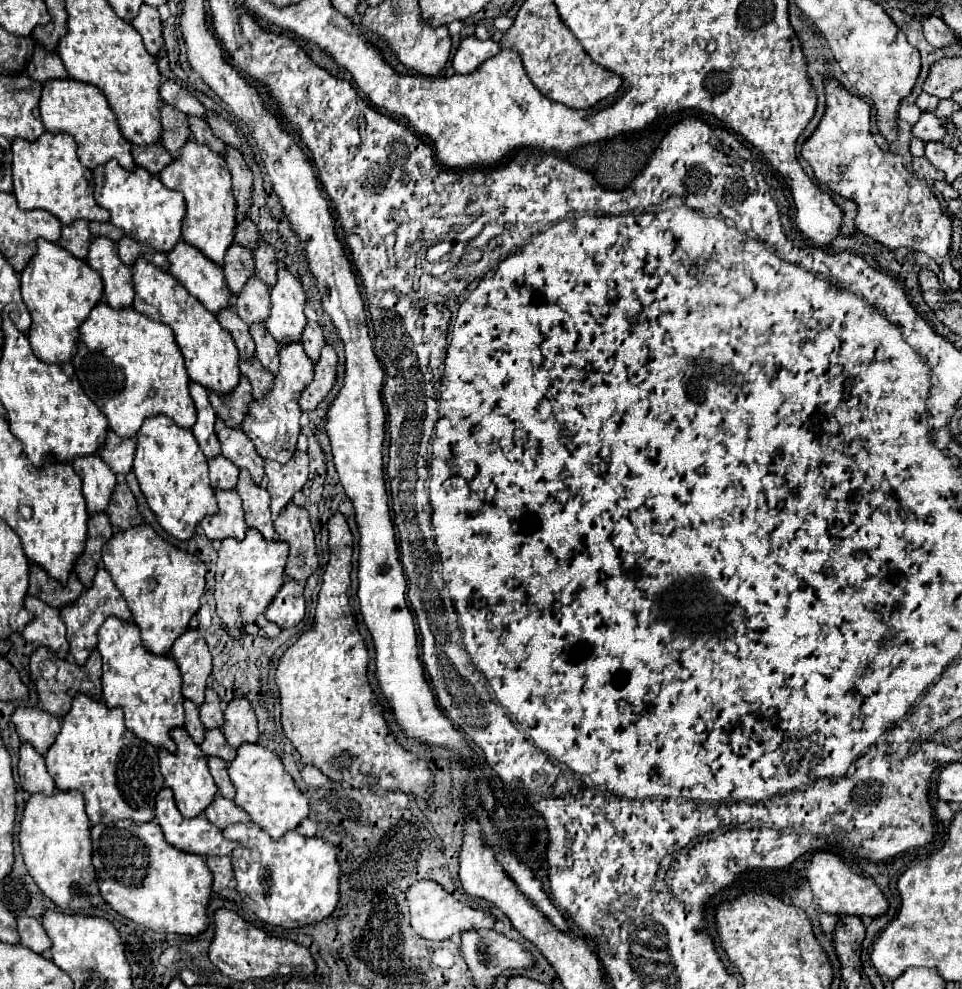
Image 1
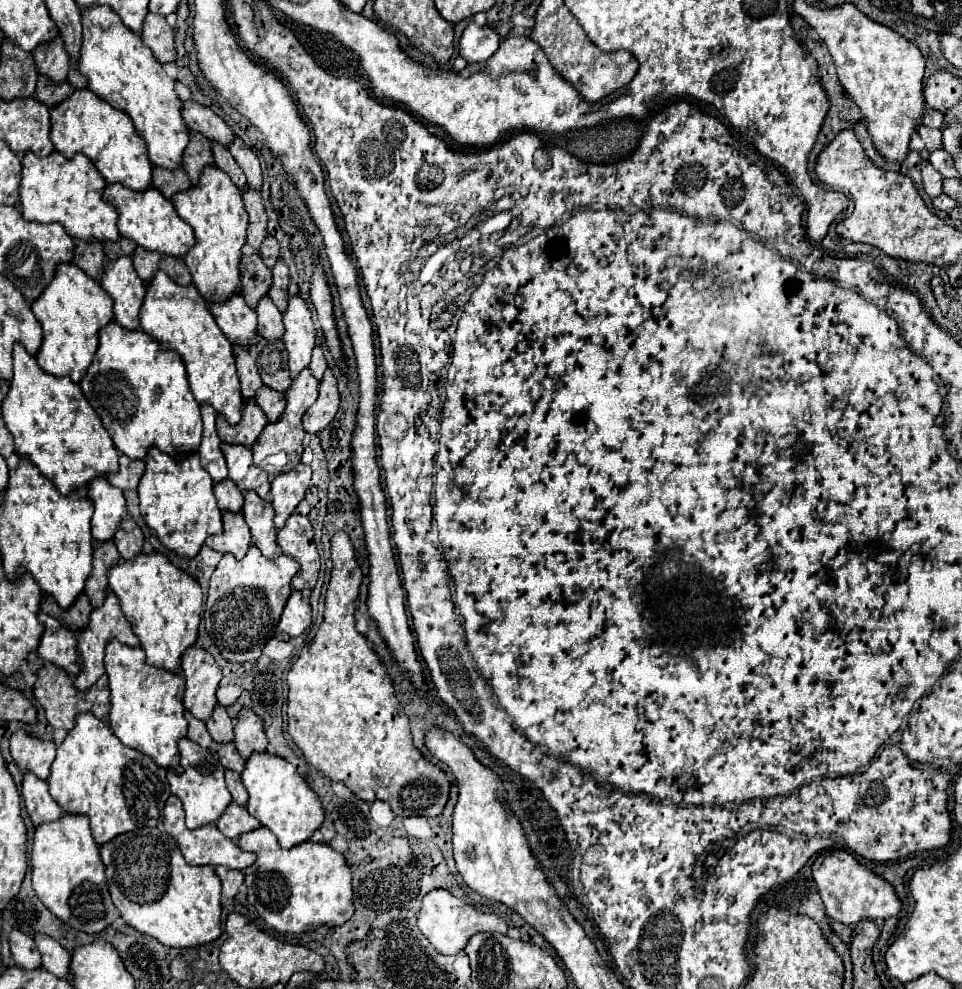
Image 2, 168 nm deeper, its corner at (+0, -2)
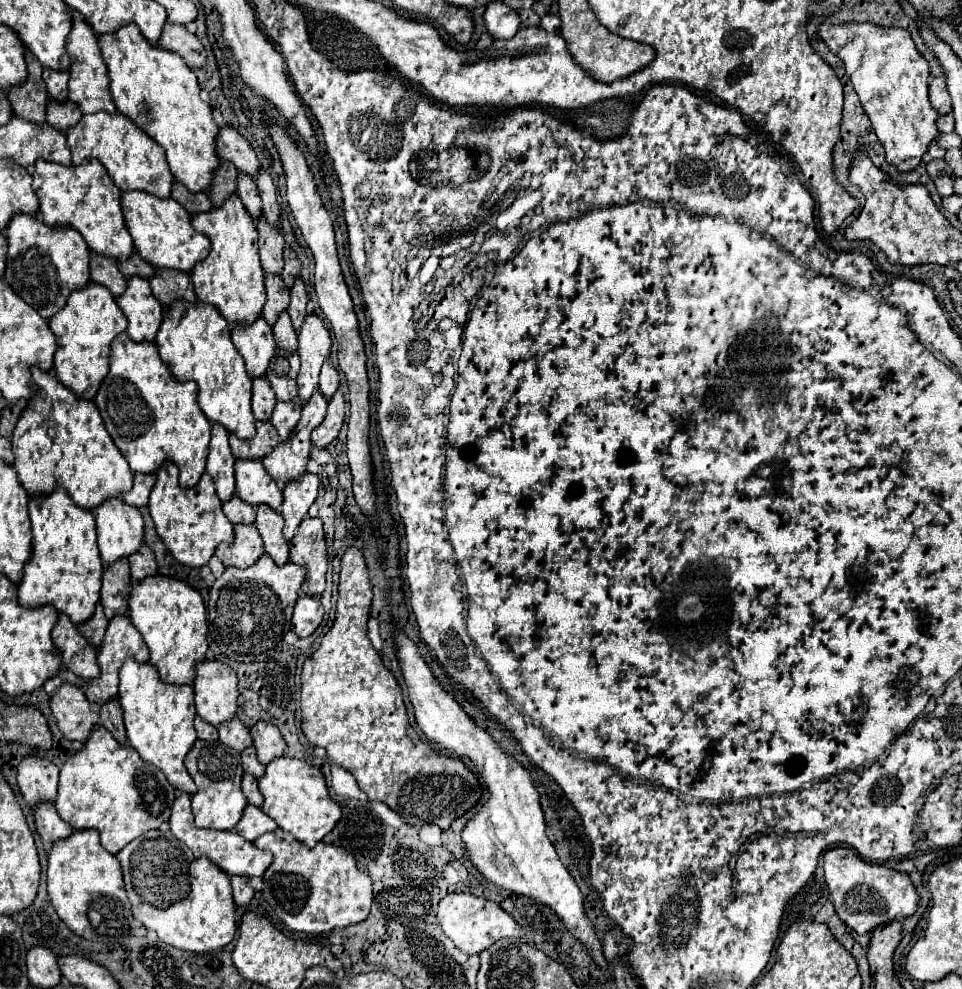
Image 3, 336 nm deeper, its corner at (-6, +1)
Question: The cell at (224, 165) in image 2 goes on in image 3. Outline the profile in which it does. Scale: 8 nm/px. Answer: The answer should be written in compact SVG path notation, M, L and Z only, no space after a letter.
M241 171L237 175L237 195L241 197L243 205L253 215L253 219L259 217L259 213L261 213L261 199L259 199L257 185L255 185L255 181L249 175L245 175Z

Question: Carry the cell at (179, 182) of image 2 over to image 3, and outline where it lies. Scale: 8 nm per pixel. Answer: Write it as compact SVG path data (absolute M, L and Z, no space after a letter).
M179 181L173 183L173 189L171 189L171 197L177 199L189 213L201 213L205 209L211 207L211 201L207 197L205 191L199 191L199 193L191 193L185 185L181 185Z

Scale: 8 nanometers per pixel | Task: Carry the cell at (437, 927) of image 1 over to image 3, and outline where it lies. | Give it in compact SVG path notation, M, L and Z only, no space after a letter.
M449 893L439 901L437 911L437 923L443 933L455 943L455 947L467 955L481 953L491 941L497 941L499 937L523 937L521 925L505 913L497 903L487 901L483 897L475 897L471 893Z

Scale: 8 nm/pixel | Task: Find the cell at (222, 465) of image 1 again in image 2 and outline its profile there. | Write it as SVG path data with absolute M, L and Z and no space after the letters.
M229 478L221 484L215 484L215 498L221 512L241 512L243 508L243 492L239 492Z

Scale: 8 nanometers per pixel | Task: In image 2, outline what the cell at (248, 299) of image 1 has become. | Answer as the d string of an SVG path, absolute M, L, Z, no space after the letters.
M269 296L259 300L259 306L255 308L255 312L259 316L259 336L267 338L267 340L279 340L283 336L285 328L283 328L281 312L269 300Z

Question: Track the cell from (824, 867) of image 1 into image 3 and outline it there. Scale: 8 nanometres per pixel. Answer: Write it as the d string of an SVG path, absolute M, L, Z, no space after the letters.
M835 847L825 851L823 871L839 919L859 935L869 933L871 929L875 929L877 925L885 925L887 921L905 919L917 909L919 895L905 873L887 869L883 865L865 863L853 849Z

